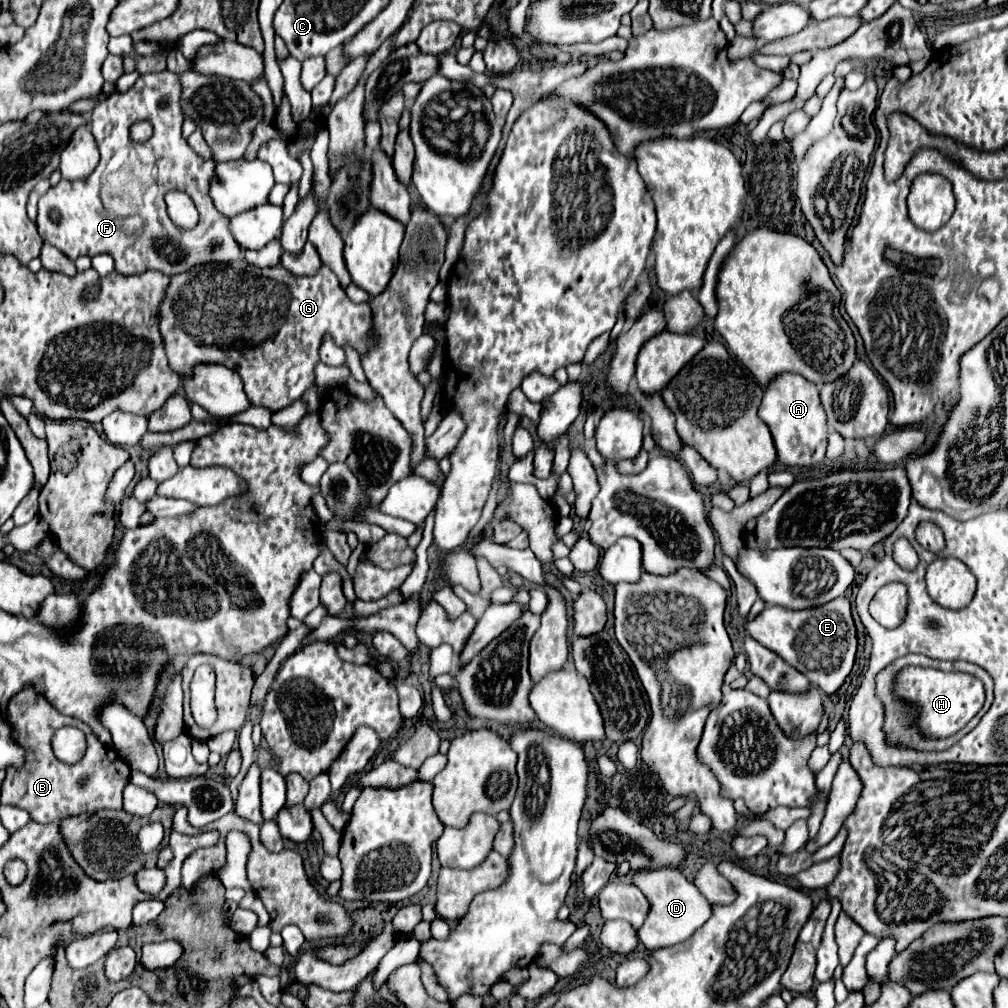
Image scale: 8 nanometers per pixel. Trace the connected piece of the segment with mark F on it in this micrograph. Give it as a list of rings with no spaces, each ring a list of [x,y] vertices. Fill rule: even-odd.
[[[164,71],[164,73],[152,73],[152,75],[142,75],[128,91],[118,93],[108,97],[106,101],[98,103],[92,111],[92,133],[98,141],[100,149],[100,163],[96,171],[84,179],[84,181],[60,181],[56,187],[52,187],[38,203],[38,233],[40,237],[60,249],[66,257],[76,261],[80,255],[100,255],[100,253],[110,253],[116,261],[116,271],[122,275],[136,275],[144,273],[148,269],[162,271],[164,275],[176,275],[186,269],[190,269],[196,263],[208,263],[208,261],[234,261],[240,257],[240,247],[236,245],[234,237],[228,231],[228,219],[218,213],[208,197],[208,181],[212,177],[214,161],[200,157],[182,137],[182,111],[178,105],[180,99],[180,83],[178,75]],[[146,117],[152,127],[154,135],[144,141],[132,141],[130,139],[130,127]],[[184,187],[184,193],[192,197],[196,203],[196,209],[200,213],[200,221],[194,229],[184,231],[178,229],[166,215],[166,203],[164,195],[172,189]],[[56,211],[58,219],[54,221],[50,213]]]

